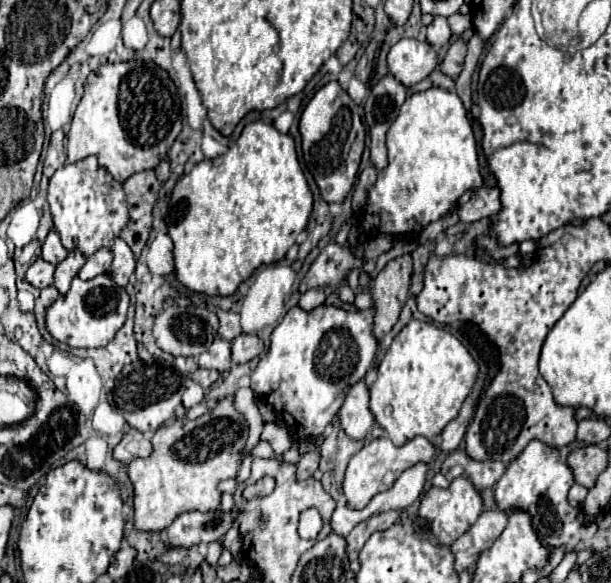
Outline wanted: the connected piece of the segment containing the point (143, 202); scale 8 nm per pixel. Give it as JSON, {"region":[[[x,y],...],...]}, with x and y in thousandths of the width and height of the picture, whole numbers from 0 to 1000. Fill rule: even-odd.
{"region":[[[236,292],[213,302],[200,319],[209,336],[213,384],[196,398],[196,408],[213,422],[219,443],[226,443],[249,398],[249,357],[259,346],[262,312],[252,292]]]}

